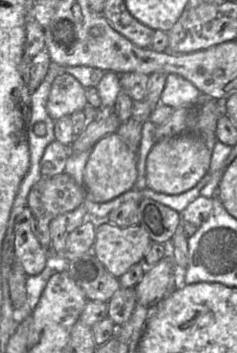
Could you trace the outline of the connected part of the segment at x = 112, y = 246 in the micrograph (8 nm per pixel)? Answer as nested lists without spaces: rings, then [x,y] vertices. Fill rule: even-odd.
[[[101,220],[97,222],[92,251],[107,271],[119,278],[133,265],[143,262],[151,243],[139,224],[120,227]]]

